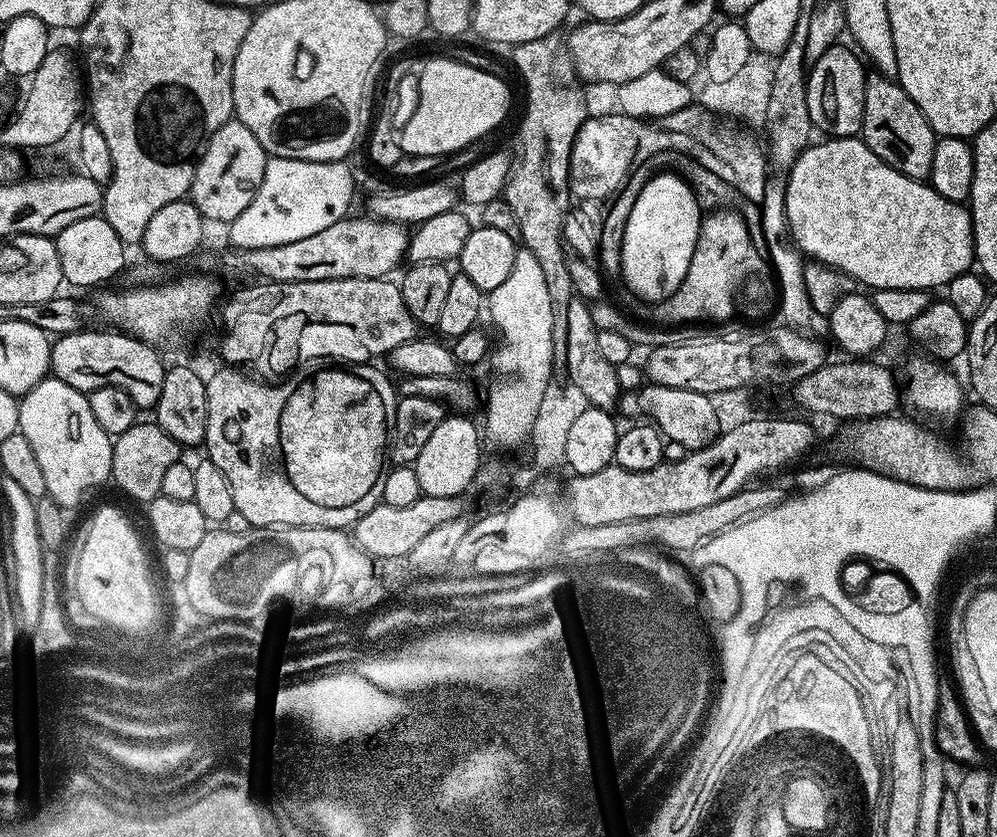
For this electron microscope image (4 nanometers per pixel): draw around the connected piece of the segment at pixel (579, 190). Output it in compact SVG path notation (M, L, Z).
M693 102L682 110L656 119L626 116L626 132L623 114L593 115L578 130L569 158L571 207L580 211L576 212L589 225L600 226L628 181L629 176L624 172L626 164L635 162L639 165L647 156L654 156L667 148L677 148L692 156L688 158L734 186L749 205L760 206L770 181L770 163L765 145L761 141L759 144L746 132L739 119L725 119L725 124L720 120L723 119L717 113Z

